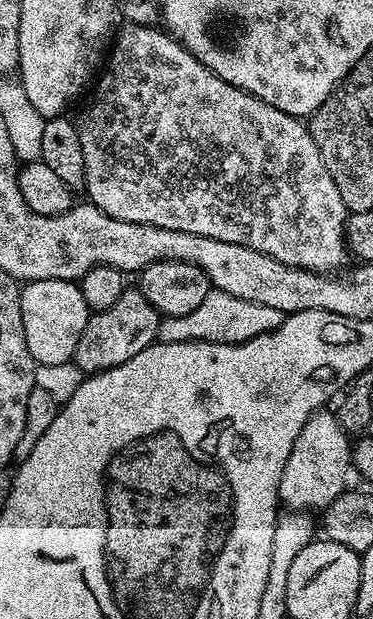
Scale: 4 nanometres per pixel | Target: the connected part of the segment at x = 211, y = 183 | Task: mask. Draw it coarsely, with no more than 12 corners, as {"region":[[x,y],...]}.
{"region":[[161,29],[75,119],[106,216],[350,258],[307,125]]}

